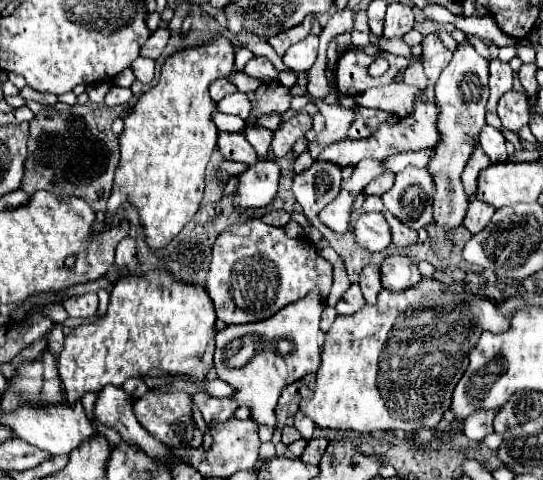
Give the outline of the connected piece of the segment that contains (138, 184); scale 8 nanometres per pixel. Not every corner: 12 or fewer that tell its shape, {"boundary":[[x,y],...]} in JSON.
{"boundary":[[223,35],[163,63],[119,137],[105,225],[155,251],[195,215],[217,147]]}

